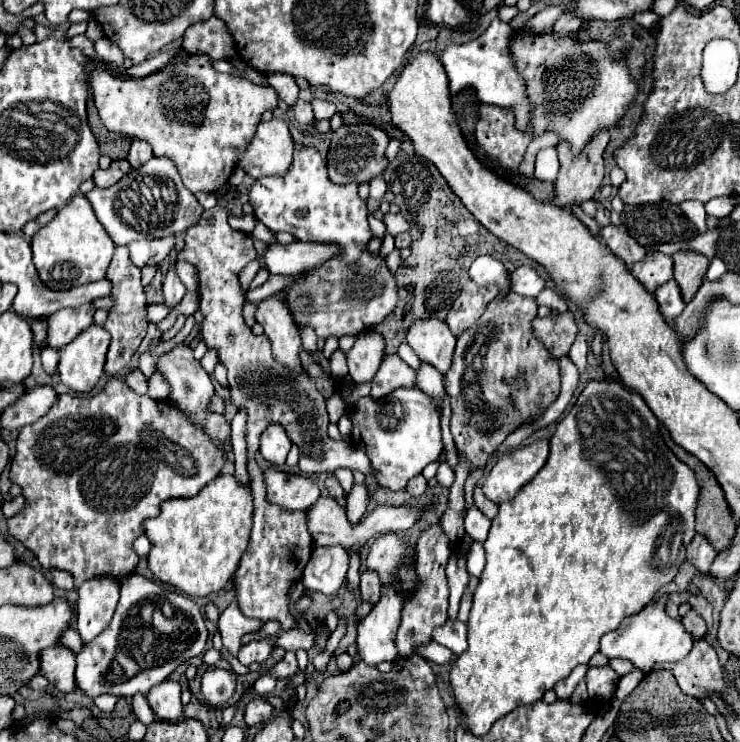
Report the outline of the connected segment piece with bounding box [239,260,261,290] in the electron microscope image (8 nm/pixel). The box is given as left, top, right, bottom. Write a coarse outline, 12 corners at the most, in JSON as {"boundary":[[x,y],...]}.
{"boundary":[[259,262],[251,264],[239,272],[241,288],[247,290],[255,274],[259,272]]}

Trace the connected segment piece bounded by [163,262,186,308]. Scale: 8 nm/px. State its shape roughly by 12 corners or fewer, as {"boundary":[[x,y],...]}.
{"boundary":[[171,262],[163,282],[165,306],[173,308],[185,296],[186,288]]}

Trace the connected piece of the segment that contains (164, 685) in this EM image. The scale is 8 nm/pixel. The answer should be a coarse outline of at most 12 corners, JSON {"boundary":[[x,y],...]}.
{"boundary":[[165,680],[153,686],[147,702],[159,720],[181,716],[181,686]]}

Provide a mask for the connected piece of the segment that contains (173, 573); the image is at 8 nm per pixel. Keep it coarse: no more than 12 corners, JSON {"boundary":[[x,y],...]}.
{"boundary":[[221,474],[143,522],[149,570],[187,596],[225,588],[251,490]]}

